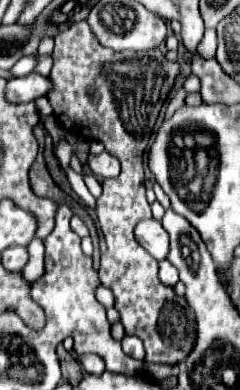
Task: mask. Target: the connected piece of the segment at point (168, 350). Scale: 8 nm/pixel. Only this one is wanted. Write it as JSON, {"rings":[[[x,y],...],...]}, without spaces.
{"rings":[[[83,20],[55,36],[53,70],[49,74],[55,86],[47,96],[55,116],[69,132],[103,142],[105,150],[121,164],[117,178],[103,180],[103,194],[95,202],[95,212],[107,242],[99,278],[115,296],[115,308],[121,314],[125,332],[143,340],[147,352],[145,362],[171,366],[185,364],[185,358],[193,350],[193,310],[189,310],[185,296],[175,294],[173,286],[161,284],[157,276],[159,262],[137,244],[133,230],[137,222],[151,218],[151,206],[145,198],[143,154],[161,106],[169,98],[169,88],[179,74],[181,64],[167,60],[159,48],[147,52],[113,52],[103,48]]]}

